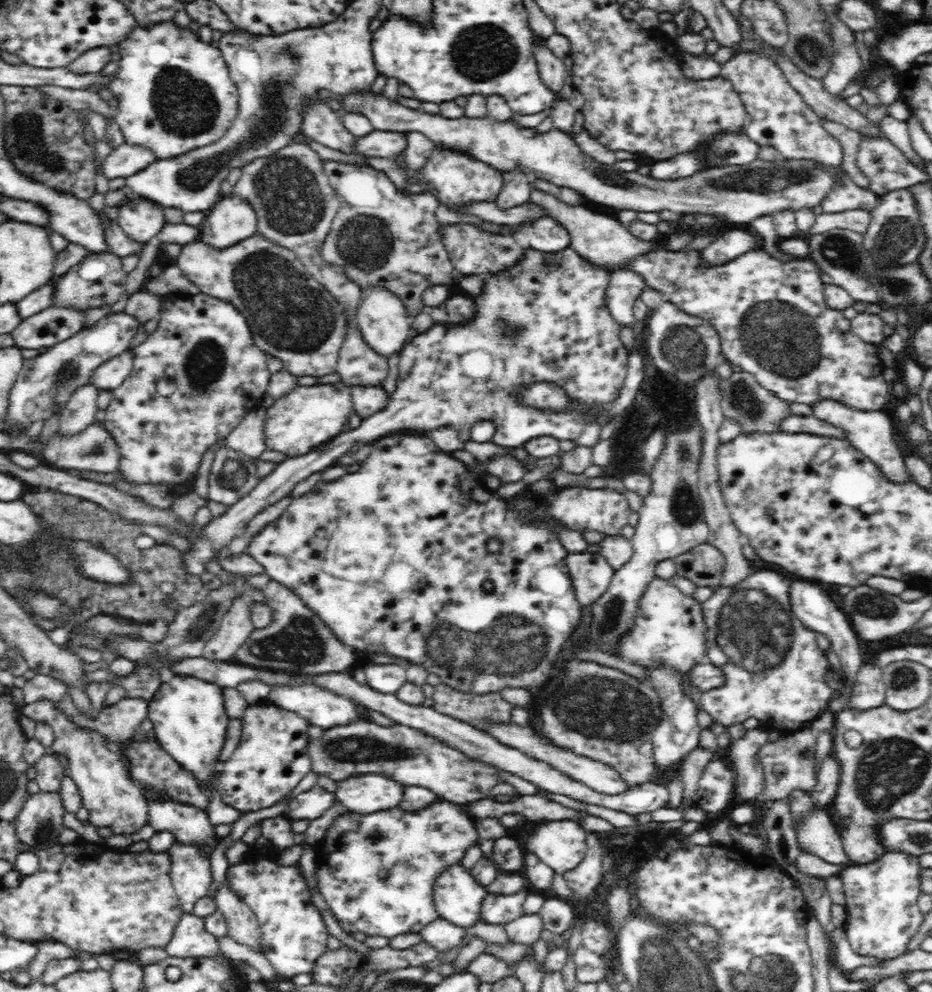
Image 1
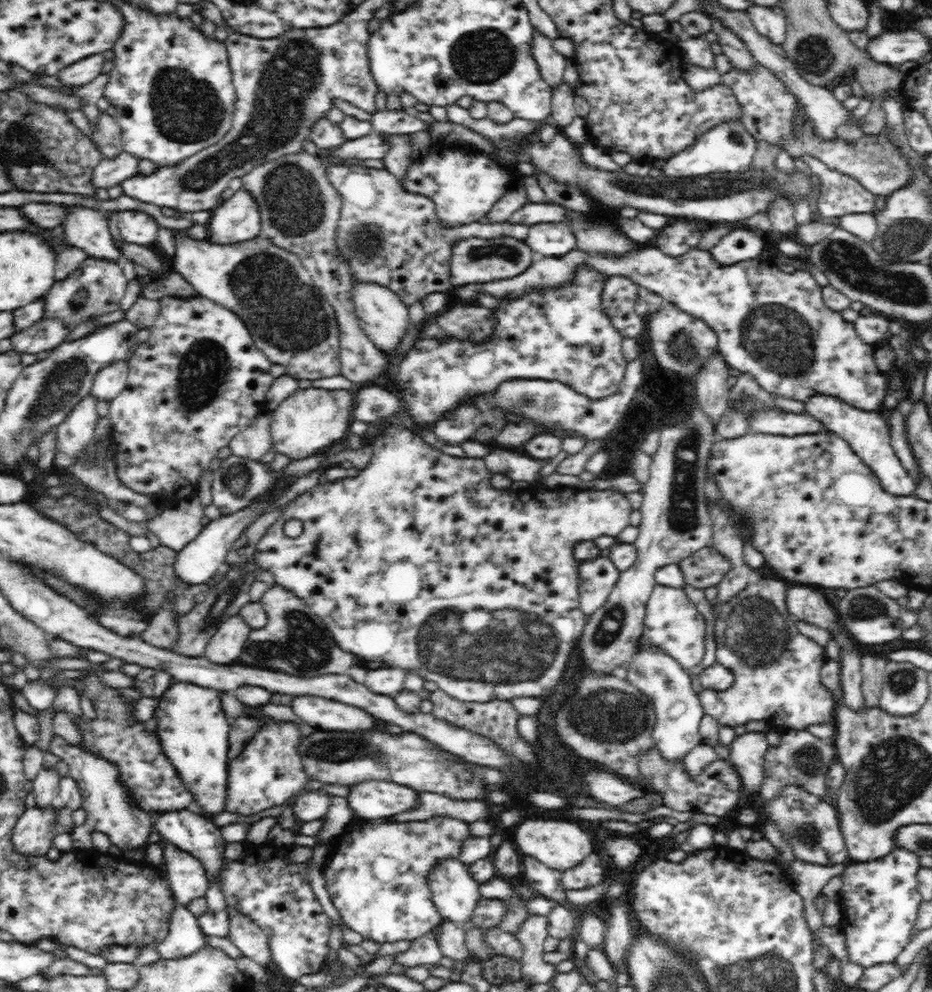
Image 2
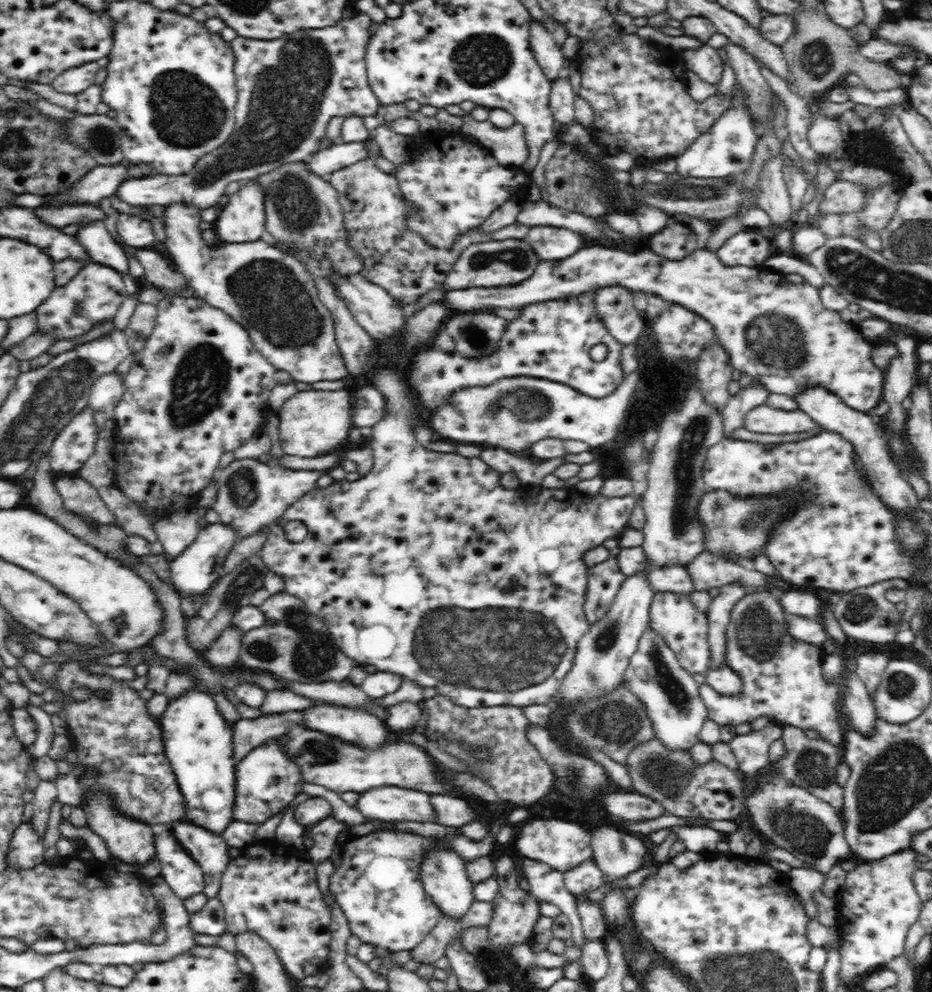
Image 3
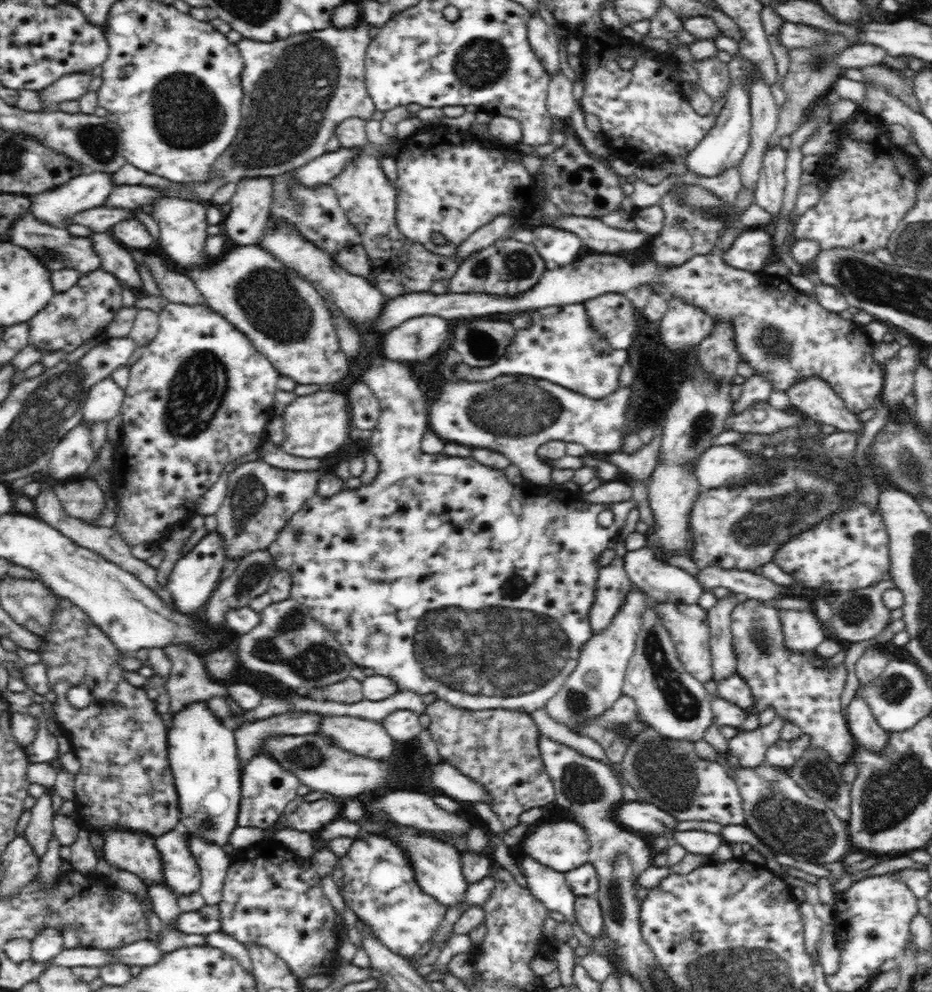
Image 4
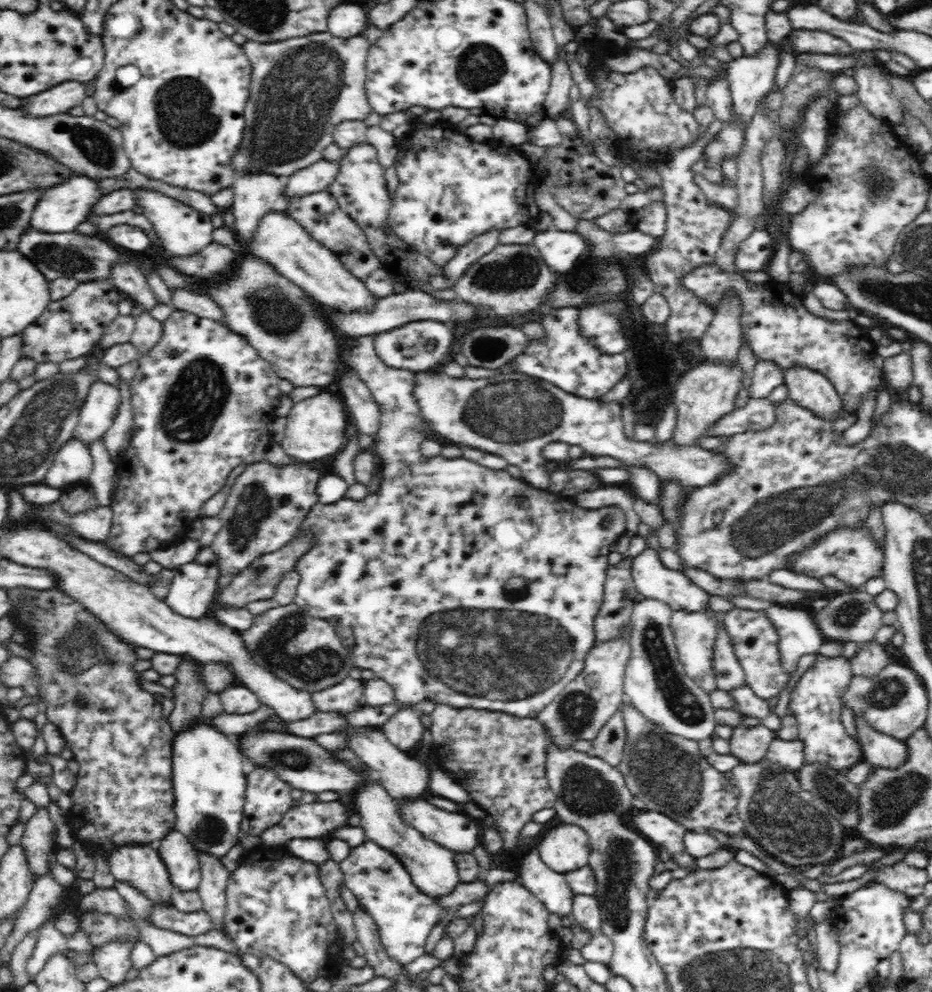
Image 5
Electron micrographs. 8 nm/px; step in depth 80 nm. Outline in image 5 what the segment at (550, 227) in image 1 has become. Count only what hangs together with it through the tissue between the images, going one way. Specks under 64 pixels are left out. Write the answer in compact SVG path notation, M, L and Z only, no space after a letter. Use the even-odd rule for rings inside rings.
M556 231L536 232L535 247L554 273L568 273L574 264L589 258L589 246L579 233Z

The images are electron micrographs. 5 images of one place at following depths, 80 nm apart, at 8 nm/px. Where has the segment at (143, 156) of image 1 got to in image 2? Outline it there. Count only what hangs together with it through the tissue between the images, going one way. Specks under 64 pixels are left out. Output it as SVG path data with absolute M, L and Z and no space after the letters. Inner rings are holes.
M125 151L118 158L101 160L92 174L94 195L98 189L108 191L111 187L120 185L127 178L138 175L138 162L138 158L127 154Z

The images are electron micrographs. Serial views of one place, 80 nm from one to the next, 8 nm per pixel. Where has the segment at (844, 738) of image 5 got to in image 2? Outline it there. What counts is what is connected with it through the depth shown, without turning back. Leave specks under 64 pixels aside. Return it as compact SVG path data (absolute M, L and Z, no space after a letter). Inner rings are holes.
M764 578L760 584L752 583L746 590L720 608L720 619L715 623L717 663L734 674L730 690L714 691L702 688L699 698L705 714L721 726L740 726L751 720L767 722L770 728L804 730L812 724L829 724L835 730L834 696L820 681L820 669L828 656L825 647L798 632L796 620L787 610L786 592L790 583L774 578Z

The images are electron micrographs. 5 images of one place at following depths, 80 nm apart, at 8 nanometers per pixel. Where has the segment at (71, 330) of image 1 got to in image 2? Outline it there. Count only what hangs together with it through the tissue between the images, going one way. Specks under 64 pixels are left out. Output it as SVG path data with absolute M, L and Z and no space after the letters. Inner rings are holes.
M42 318L30 328L9 337L12 351L18 355L37 355L44 350L52 350L64 341L71 330L60 321Z

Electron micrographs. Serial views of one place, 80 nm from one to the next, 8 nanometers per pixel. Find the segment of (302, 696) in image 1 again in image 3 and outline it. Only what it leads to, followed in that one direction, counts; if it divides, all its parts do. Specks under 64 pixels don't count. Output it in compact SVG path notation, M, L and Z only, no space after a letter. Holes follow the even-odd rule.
M316 706L305 710L305 720L310 729L362 746L362 749L379 749L389 733L379 717L353 708Z

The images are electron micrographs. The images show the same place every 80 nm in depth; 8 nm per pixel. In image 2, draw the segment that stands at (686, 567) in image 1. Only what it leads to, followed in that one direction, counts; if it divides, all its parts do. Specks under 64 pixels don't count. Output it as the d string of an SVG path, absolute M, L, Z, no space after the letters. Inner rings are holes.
M706 547L684 560L680 567L684 572L686 584L704 591L710 587L717 587L732 570L732 563L716 548Z

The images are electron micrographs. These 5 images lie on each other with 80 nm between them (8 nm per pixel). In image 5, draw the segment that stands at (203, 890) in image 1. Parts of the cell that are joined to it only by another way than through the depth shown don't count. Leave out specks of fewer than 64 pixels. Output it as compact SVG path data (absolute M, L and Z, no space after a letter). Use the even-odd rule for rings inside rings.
M174 829L156 847L167 872L170 873L171 884L179 890L196 891L202 871L199 853L190 845L189 839Z

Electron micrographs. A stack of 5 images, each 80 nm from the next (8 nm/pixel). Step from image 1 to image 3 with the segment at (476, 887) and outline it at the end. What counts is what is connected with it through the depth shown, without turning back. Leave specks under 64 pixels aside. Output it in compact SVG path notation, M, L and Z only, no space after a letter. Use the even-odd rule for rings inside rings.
M443 846L430 850L425 858L422 858L421 881L426 893L433 898L446 916L462 917L474 902L474 882L470 881L466 874L465 860L456 852L443 850Z

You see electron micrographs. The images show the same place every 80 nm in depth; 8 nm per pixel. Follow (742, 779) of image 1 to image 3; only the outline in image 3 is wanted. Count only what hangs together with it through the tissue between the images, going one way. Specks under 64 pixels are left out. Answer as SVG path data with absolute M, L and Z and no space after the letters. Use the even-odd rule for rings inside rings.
M768 722L763 729L736 734L728 744L737 758L739 775L754 777L769 768L770 745L782 736L783 725L780 722Z

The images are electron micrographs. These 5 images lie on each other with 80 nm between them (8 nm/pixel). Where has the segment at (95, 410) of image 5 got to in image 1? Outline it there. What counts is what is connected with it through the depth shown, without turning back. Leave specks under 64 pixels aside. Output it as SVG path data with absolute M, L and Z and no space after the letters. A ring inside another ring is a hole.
M131 349L124 354L102 363L91 376L92 385L100 391L114 392L128 378L133 365L133 352Z

